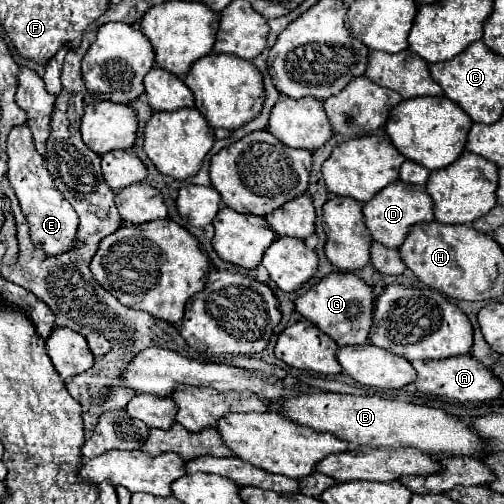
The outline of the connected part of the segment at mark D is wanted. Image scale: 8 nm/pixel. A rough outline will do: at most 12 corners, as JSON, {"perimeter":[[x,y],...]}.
{"perimeter":[[395,181],[363,205],[375,241],[399,249],[433,221],[425,187]]}

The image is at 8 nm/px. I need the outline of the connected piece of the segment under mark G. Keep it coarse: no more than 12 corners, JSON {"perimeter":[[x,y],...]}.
{"perimeter":[[329,273],[295,305],[339,347],[369,343],[373,289]]}

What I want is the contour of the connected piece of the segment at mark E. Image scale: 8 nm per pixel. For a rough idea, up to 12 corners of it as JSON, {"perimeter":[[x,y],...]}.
{"perimeter":[[27,125],[7,137],[7,177],[31,241],[75,247],[79,217],[55,187]]}

